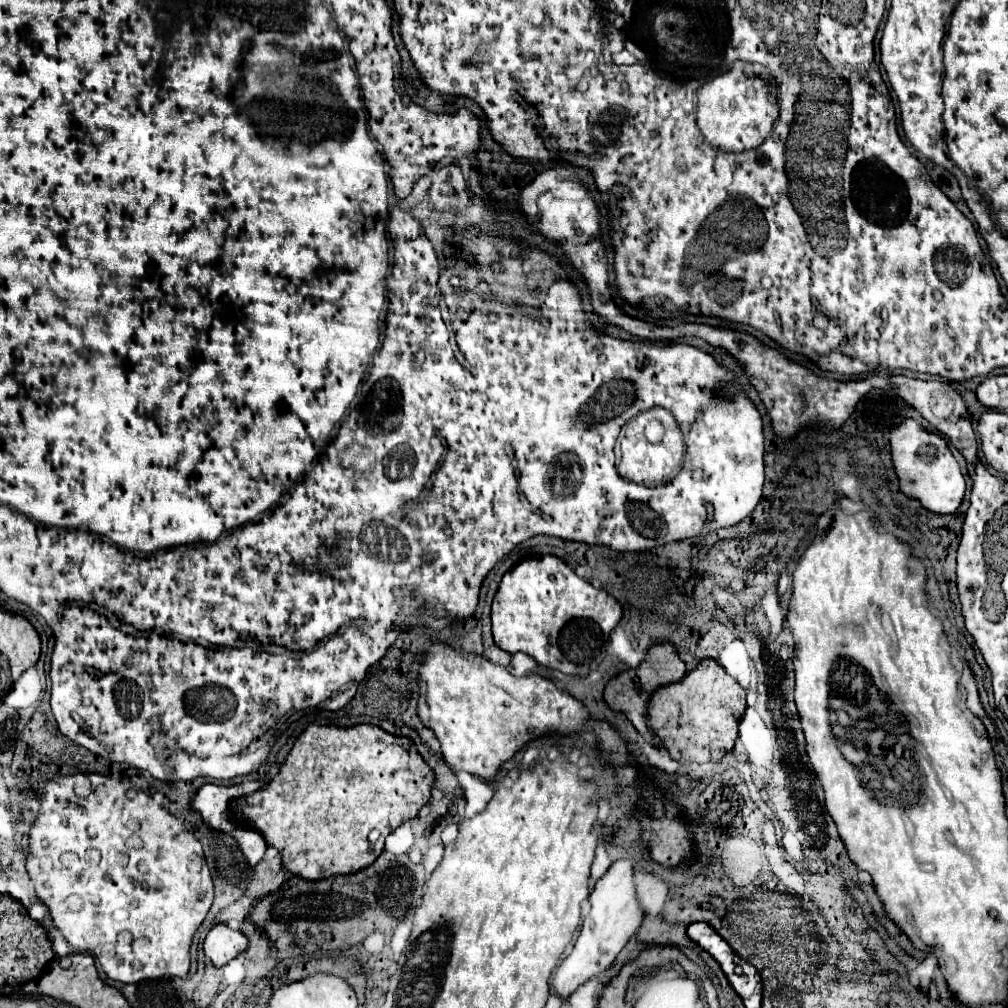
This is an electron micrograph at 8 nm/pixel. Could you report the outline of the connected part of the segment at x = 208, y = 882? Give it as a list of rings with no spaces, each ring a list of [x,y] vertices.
[[[73,774],[73,776],[55,776],[45,782],[45,788],[41,792],[41,808],[37,818],[33,820],[33,826],[29,830],[29,854],[25,858],[25,870],[29,878],[35,884],[35,898],[43,902],[49,908],[51,920],[57,928],[57,932],[75,948],[75,950],[87,950],[93,952],[107,974],[107,978],[123,982],[123,984],[135,984],[139,980],[147,978],[159,978],[159,976],[187,976],[189,972],[189,948],[193,934],[197,932],[199,924],[205,920],[211,904],[213,904],[213,880],[209,866],[205,862],[203,850],[199,840],[183,828],[179,818],[169,814],[163,806],[157,806],[153,798],[141,790],[135,790],[131,782],[115,780],[101,774]]]

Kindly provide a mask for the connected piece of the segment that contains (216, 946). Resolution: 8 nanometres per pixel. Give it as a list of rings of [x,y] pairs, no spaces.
[[[217,924],[209,930],[203,950],[215,966],[225,966],[229,960],[239,956],[247,948],[247,938],[239,930],[231,930],[227,924]]]

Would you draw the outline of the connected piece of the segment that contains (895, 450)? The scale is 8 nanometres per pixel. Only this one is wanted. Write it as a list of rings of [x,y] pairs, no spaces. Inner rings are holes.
[[[903,420],[891,430],[889,442],[893,468],[899,478],[899,490],[905,496],[921,502],[921,506],[933,514],[953,514],[961,506],[965,494],[965,478],[945,438],[921,428],[917,420]]]

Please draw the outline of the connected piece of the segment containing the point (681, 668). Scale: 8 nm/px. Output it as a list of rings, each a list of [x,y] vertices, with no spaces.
[[[663,642],[663,644],[653,644],[649,650],[647,650],[647,656],[645,660],[637,666],[637,668],[631,668],[631,670],[625,670],[621,674],[617,674],[615,678],[611,678],[607,682],[607,688],[605,688],[605,698],[607,698],[607,704],[611,710],[617,710],[617,712],[623,712],[631,722],[633,726],[639,730],[639,734],[645,736],[647,742],[651,742],[653,746],[659,748],[659,740],[657,736],[649,730],[647,726],[647,702],[651,698],[651,694],[659,688],[659,686],[667,686],[671,682],[677,682],[685,676],[685,662],[679,658],[677,650],[673,644],[669,642]]]

